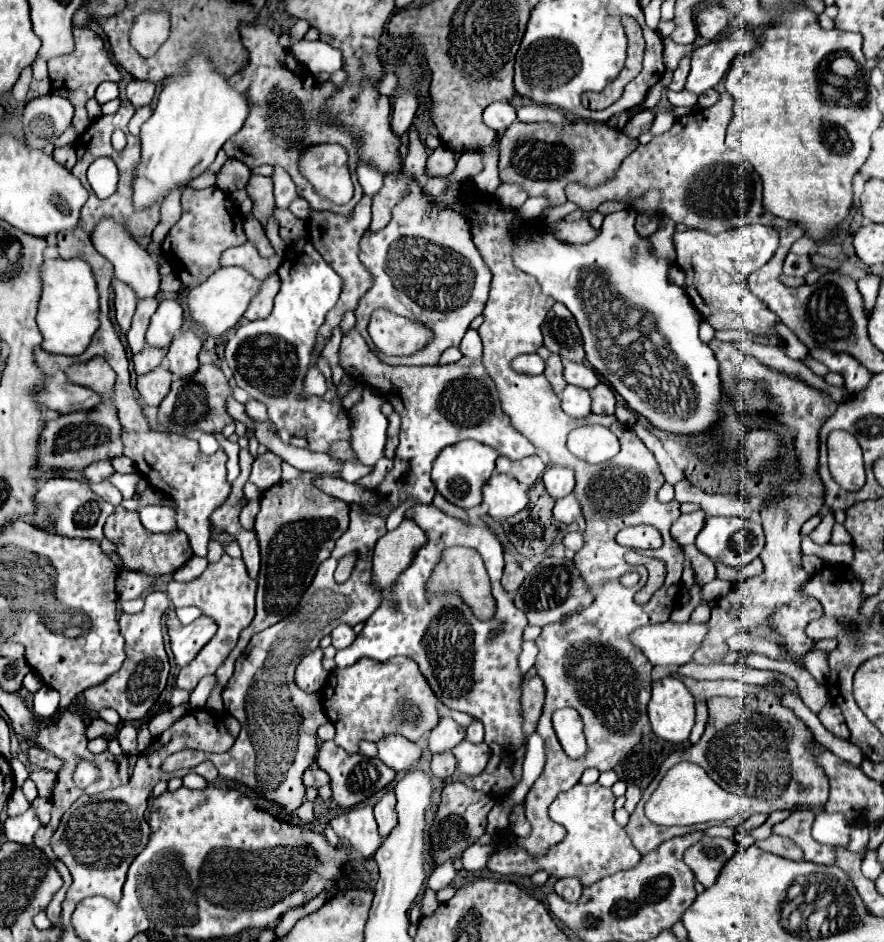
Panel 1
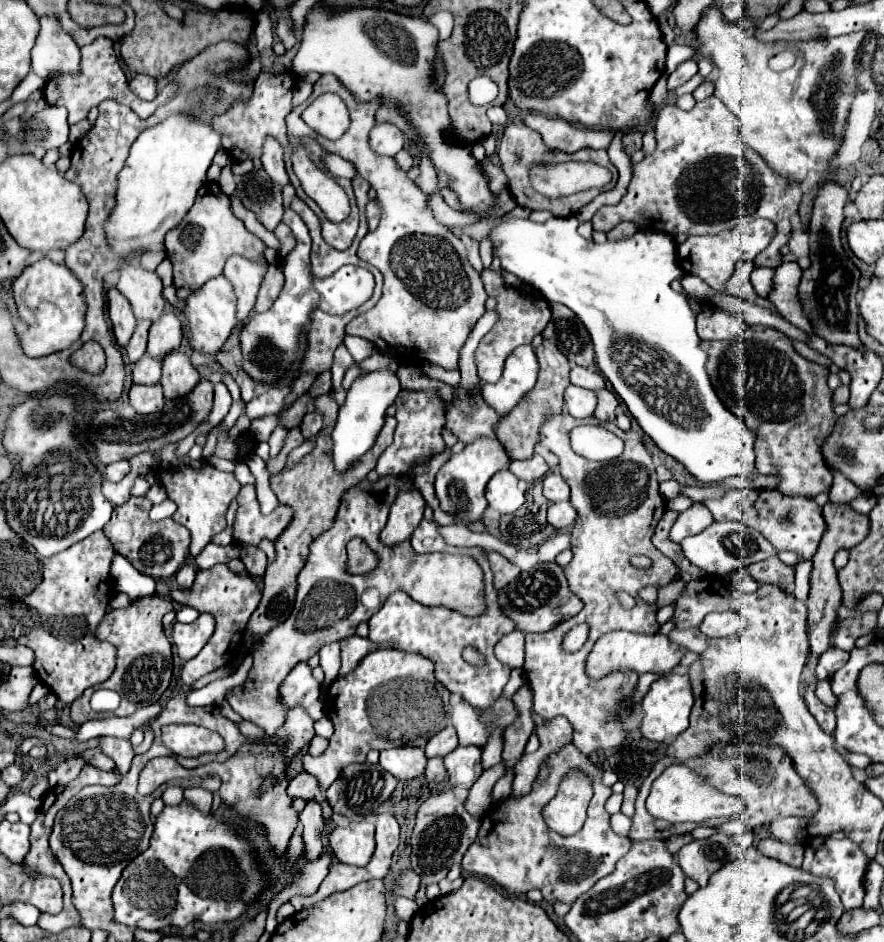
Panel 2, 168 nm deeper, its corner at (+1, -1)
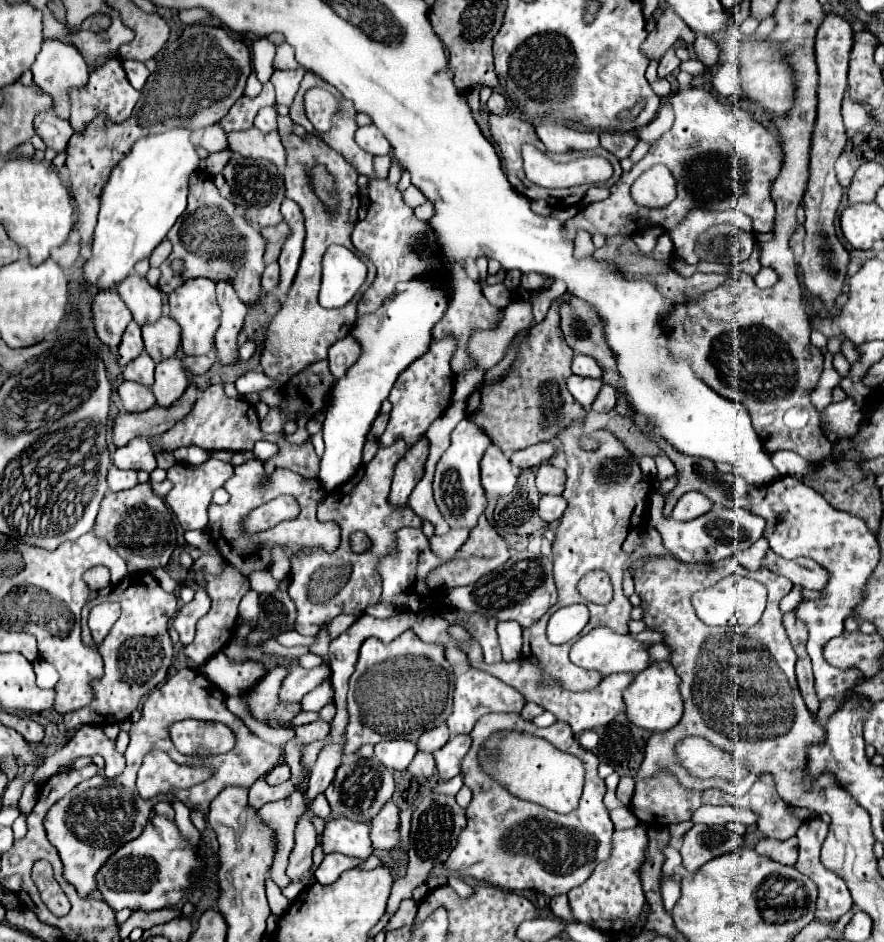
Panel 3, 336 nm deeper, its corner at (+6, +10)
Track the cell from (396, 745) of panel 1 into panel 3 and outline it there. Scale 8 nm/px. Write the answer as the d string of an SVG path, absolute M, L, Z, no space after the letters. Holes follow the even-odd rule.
M382 741L374 745L374 755L392 771L404 771L418 753L412 741Z

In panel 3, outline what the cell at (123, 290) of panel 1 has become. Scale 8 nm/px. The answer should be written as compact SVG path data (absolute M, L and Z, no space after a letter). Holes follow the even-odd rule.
M102 289L94 297L92 311L98 339L112 351L116 351L126 325L132 321L130 309L124 305L116 289Z

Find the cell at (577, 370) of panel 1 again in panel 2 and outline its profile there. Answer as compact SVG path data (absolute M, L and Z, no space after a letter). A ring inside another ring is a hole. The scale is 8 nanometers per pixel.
M573 366L571 368L571 384L587 388L587 390L601 390L605 388L605 378L599 372L593 372L583 366Z

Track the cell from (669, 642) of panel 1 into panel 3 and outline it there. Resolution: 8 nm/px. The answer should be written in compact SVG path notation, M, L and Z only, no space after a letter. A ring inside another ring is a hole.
M596 627L596 629L592 629L588 635L580 637L572 645L570 661L574 665L582 667L582 669L596 669L596 671L600 671L604 675L612 675L612 673L620 673L620 671L640 673L642 669L646 669L652 663L652 657L648 653L648 649L650 649L650 643L638 641L630 633L620 635L620 633L612 631L610 627Z

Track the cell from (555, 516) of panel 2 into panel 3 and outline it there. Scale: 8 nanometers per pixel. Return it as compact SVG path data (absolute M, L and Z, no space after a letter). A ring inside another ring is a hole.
M542 495L542 501L538 505L538 515L546 521L546 523L554 523L562 517L564 509L568 507L566 499L562 495Z

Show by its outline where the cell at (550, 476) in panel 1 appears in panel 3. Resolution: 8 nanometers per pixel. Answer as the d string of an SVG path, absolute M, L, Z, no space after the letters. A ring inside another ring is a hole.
M542 463L536 473L536 487L542 495L562 495L566 475L564 471L552 467L550 463Z

